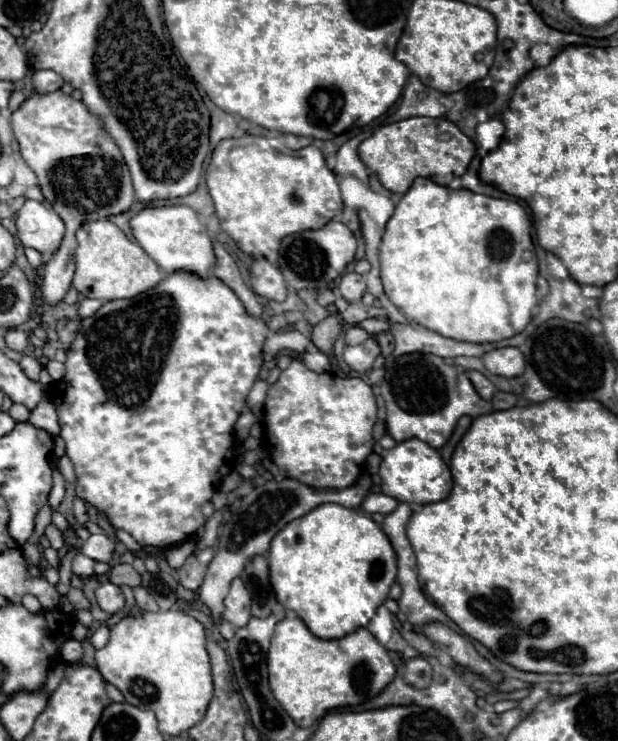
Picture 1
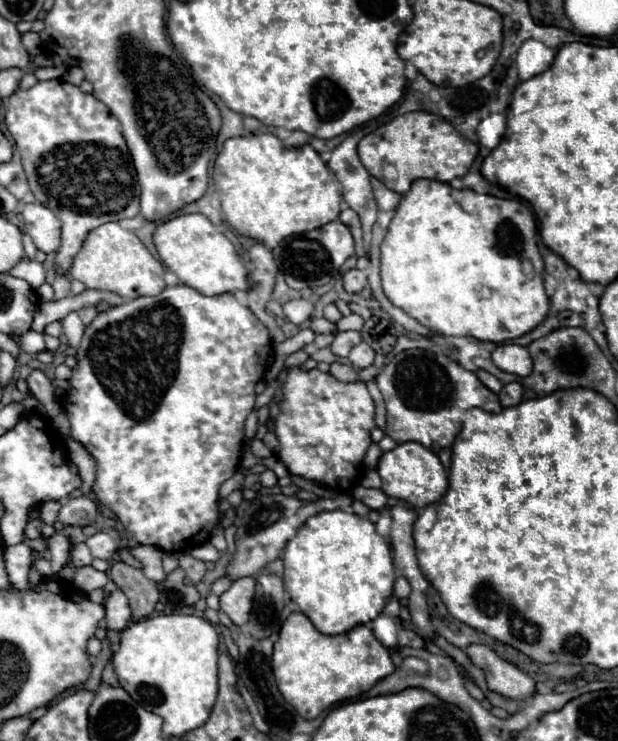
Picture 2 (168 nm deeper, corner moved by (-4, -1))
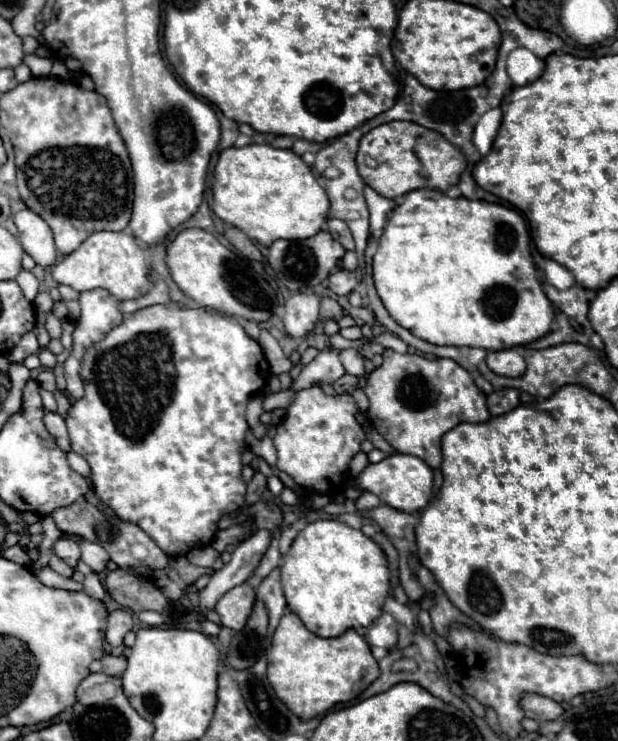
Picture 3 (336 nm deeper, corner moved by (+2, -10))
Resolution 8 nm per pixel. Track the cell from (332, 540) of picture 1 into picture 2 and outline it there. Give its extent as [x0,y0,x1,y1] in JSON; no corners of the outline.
[280,510,396,634]

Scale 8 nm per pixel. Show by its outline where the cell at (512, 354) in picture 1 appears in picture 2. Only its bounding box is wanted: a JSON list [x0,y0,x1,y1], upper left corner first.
[492,344,532,376]

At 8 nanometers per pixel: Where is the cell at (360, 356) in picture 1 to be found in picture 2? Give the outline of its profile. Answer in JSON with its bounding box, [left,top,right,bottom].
[348,342,376,368]

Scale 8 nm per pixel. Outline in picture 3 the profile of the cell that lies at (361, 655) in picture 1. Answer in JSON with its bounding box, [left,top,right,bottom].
[268,613,380,719]

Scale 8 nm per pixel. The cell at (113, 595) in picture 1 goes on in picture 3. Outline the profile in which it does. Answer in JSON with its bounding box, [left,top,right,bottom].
[106,609,132,647]

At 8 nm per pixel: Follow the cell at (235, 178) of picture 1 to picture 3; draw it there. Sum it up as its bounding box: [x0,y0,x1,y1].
[212,145,330,247]

